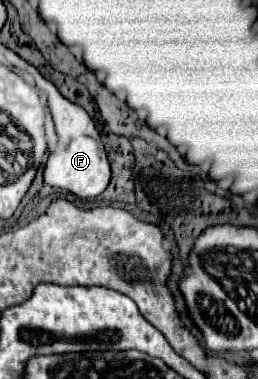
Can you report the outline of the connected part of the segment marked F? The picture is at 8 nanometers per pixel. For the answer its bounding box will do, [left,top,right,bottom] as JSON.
[43,82,111,198]

